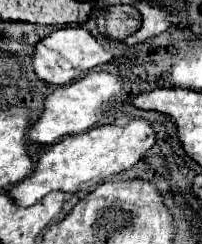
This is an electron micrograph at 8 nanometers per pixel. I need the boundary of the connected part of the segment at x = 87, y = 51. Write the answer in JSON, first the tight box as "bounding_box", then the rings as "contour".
{"bounding_box":[31,26,113,84],"contour":[[[67,26],[67,28],[61,28],[61,30],[53,30],[45,38],[41,38],[35,44],[35,50],[33,50],[31,58],[33,58],[33,70],[35,70],[39,80],[49,82],[49,84],[67,84],[73,78],[83,76],[91,68],[109,62],[113,58],[113,54],[107,52],[99,44],[99,40],[93,38],[81,26]]]}

